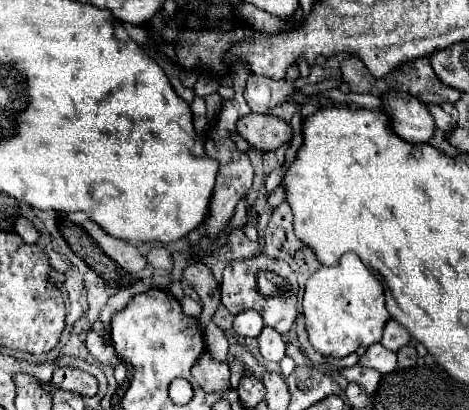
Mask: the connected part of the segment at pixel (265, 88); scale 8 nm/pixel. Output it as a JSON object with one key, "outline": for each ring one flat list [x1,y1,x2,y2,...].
{"outline":[[251,74,245,86,245,102,251,112,267,114,271,108,283,104,293,92,293,84,285,80,271,80,267,76]]}

